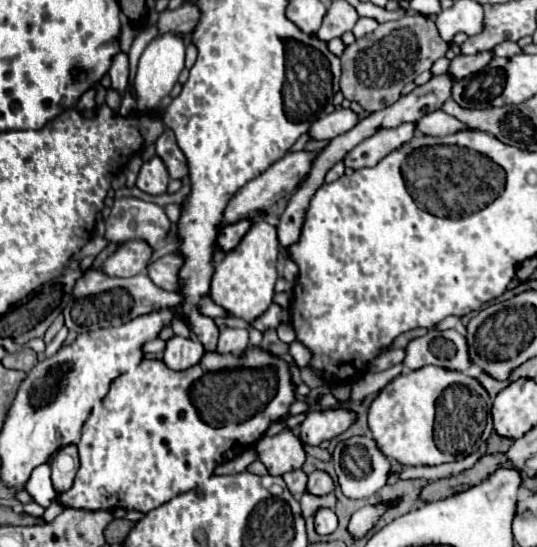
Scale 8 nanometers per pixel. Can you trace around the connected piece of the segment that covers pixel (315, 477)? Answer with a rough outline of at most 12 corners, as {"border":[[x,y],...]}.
{"border":[[327,471],[309,475],[307,491],[313,495],[327,495],[335,483]]}

